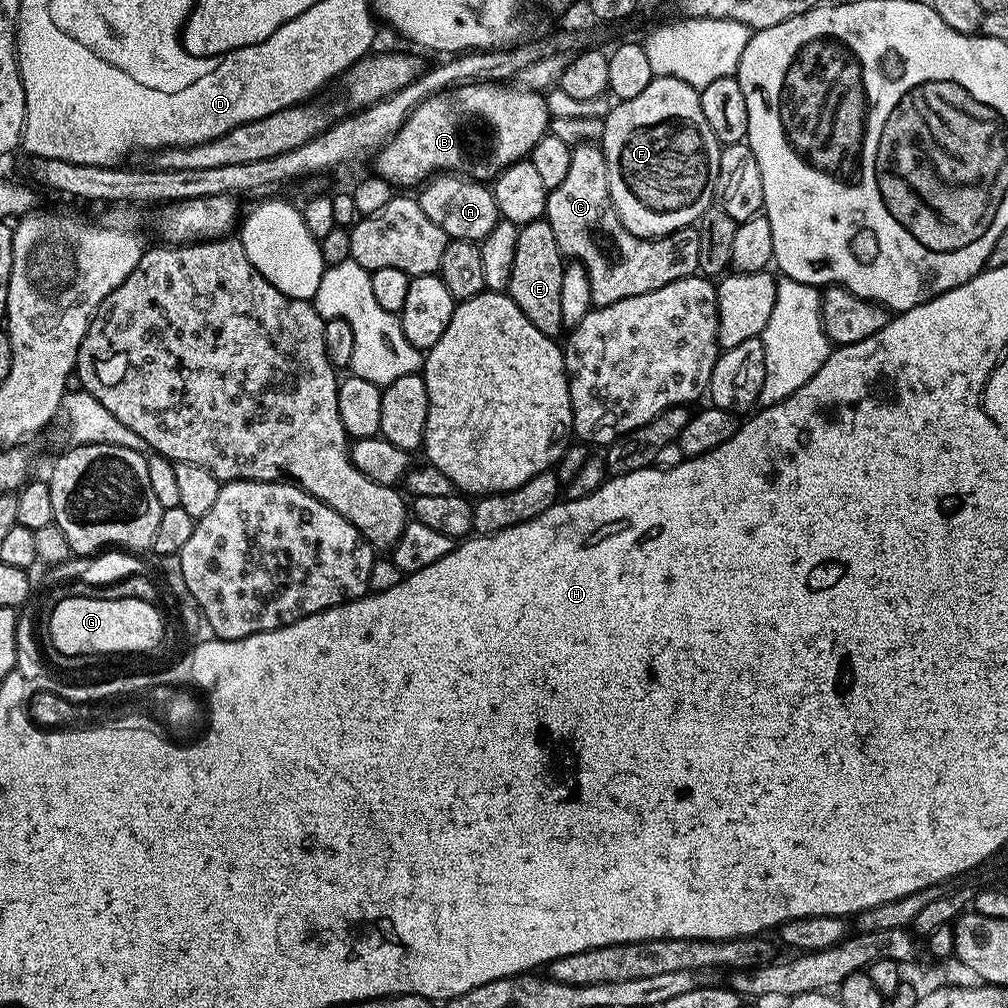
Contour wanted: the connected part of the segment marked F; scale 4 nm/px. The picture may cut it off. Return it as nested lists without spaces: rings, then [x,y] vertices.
[[[658,76],[638,98],[613,105],[604,120],[602,147],[610,178],[610,198],[622,226],[635,236],[655,238],[695,225],[700,215],[713,207],[722,147],[714,130],[710,130],[710,122],[706,122],[706,114],[702,114],[699,91],[678,78]]]

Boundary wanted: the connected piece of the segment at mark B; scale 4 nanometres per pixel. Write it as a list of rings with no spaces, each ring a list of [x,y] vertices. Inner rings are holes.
[[[504,82],[457,84],[454,88],[436,92],[410,113],[398,134],[394,134],[386,147],[376,153],[375,175],[388,180],[393,186],[420,186],[437,174],[459,174],[481,182],[495,181],[514,162],[525,159],[535,144],[549,131],[550,112],[544,98],[539,92],[509,86]]]

